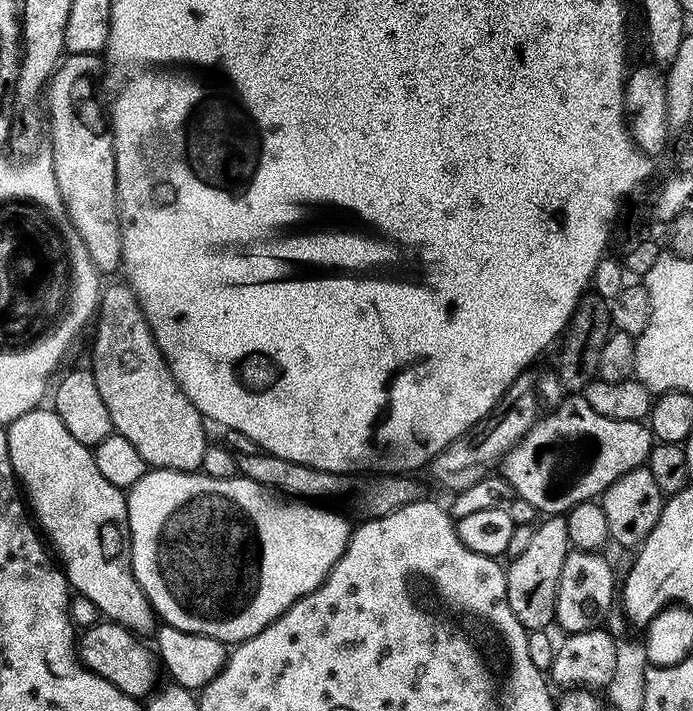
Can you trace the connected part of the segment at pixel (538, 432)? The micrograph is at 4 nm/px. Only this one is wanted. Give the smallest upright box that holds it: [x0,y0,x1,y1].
[498,394,654,514]

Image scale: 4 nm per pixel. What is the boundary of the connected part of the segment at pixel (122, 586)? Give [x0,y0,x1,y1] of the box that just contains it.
[6,407,158,638]

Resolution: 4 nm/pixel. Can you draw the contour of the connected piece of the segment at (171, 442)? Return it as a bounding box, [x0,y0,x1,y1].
[90,283,210,473]

